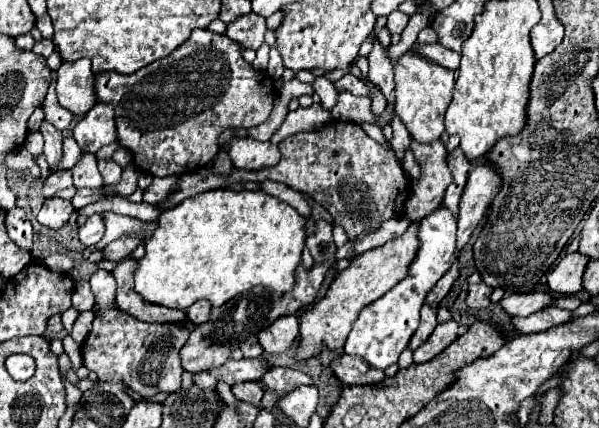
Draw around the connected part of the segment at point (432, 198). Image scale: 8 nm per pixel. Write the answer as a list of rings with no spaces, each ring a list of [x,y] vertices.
[[[412,141],[410,149],[420,165],[420,177],[412,185],[404,215],[410,221],[418,221],[442,205],[444,191],[452,183],[452,173],[446,161],[448,149],[442,145],[442,141],[434,141],[430,145]]]

